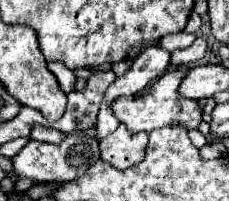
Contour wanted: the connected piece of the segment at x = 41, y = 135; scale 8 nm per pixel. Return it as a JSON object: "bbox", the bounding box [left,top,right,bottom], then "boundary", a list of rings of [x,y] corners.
{"bbox":[29,125,65,143],"boundary":[[[33,125],[31,133],[29,133],[31,139],[35,141],[43,141],[43,143],[59,143],[65,135],[57,129],[49,129],[49,127],[41,127],[41,125]]]}

